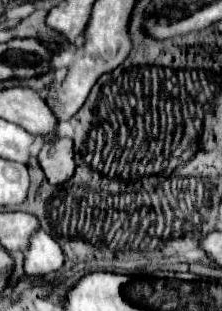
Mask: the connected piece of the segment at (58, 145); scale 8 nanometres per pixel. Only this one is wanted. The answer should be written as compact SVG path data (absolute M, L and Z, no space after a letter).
M53 136L39 152L39 164L51 184L63 184L73 176L73 142L65 136Z

